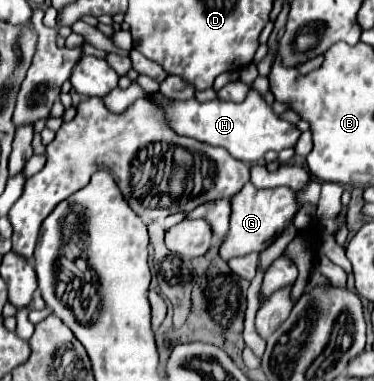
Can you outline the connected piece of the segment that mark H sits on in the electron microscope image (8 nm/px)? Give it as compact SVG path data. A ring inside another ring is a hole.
M255 88L249 90L243 102L223 102L215 98L215 100L201 104L195 98L185 100L185 102L177 100L177 102L171 102L169 108L165 108L165 114L169 118L171 128L177 134L207 142L211 146L221 146L233 158L245 164L261 160L269 150L281 152L285 148L293 148L301 136L299 128L283 120L279 114L275 114L273 108L265 102L263 94L257 92Z

